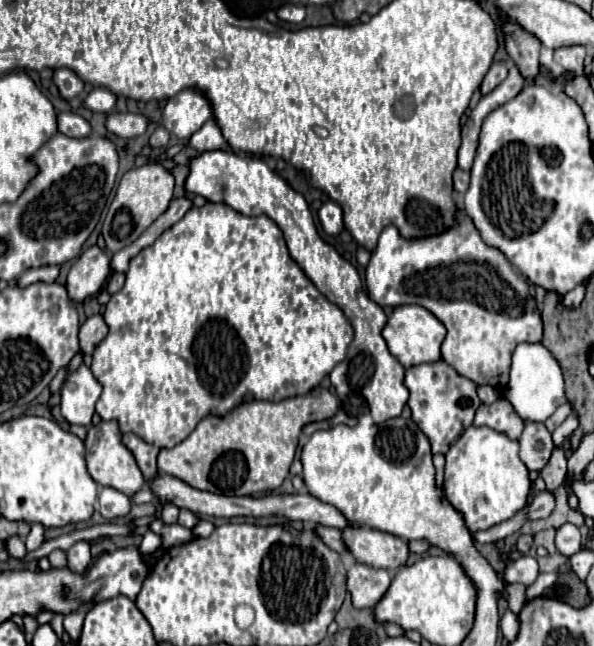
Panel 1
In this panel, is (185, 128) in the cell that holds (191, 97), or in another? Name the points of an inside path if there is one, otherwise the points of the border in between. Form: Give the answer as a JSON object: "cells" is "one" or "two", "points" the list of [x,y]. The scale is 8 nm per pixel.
{"cells":"one","points":[[184,119]]}

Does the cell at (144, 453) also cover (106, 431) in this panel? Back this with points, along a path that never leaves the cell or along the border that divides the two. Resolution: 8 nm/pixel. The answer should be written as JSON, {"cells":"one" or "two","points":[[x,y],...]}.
{"cells":"two","points":[[122,433],[121,442],[133,454],[139,470],[141,470],[142,475],[145,477],[146,483]]}

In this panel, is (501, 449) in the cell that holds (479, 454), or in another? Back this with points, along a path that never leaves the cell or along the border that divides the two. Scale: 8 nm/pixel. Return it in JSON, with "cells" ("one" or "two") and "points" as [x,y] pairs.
{"cells":"one","points":[[489,445]]}

